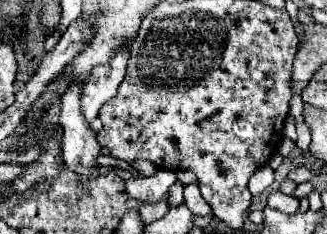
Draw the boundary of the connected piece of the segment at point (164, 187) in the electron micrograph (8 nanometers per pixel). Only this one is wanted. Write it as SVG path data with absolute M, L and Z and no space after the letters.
M158 168L158 172L150 178L142 176L142 178L128 180L126 190L134 198L140 198L140 200L146 200L146 202L158 202L174 182L176 182L176 172Z

